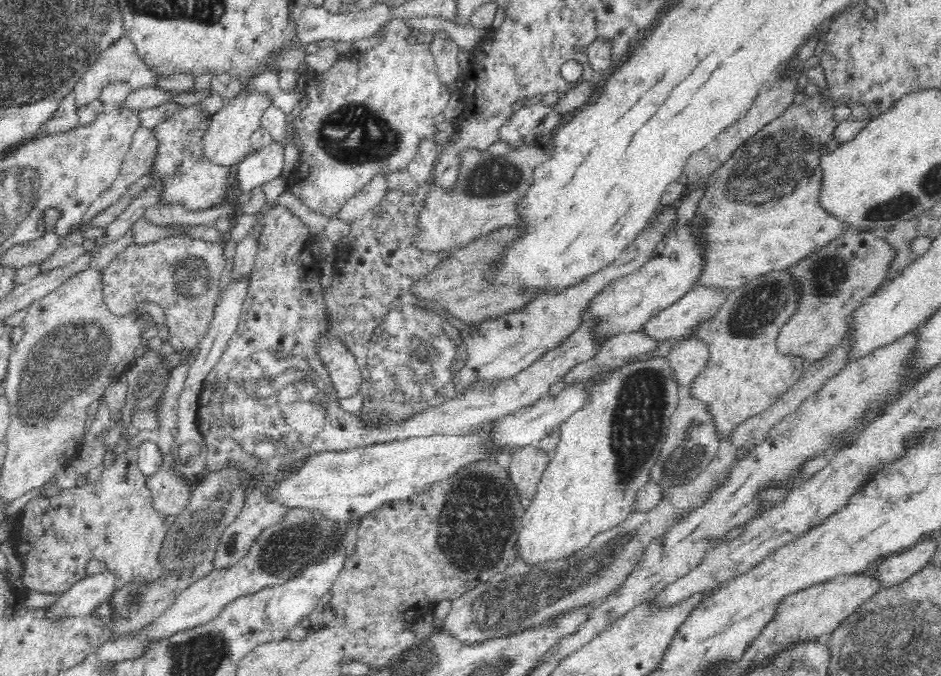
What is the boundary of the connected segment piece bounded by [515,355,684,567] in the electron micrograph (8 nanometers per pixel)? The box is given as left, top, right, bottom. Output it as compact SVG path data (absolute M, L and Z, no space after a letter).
M652 355L646 356L646 359L636 359L622 366L614 367L606 375L602 376L602 379L596 379L585 386L586 399L581 404L581 407L571 412L566 417L566 420L563 420L558 426L560 441L556 444L556 449L552 452L552 457L545 466L545 470L542 471L530 506L525 508L525 513L521 517L516 536L516 557L524 558L531 567L534 564L546 562L548 559L570 556L573 552L585 547L597 532L612 528L615 524L622 522L632 512L631 506L634 502L636 491L649 481L648 473L650 467L654 464L659 449L662 448L666 433L669 431L672 415L678 408L679 400L684 392L682 386L678 384L678 377L674 374L676 374L676 371L670 365L670 359L666 355Z

